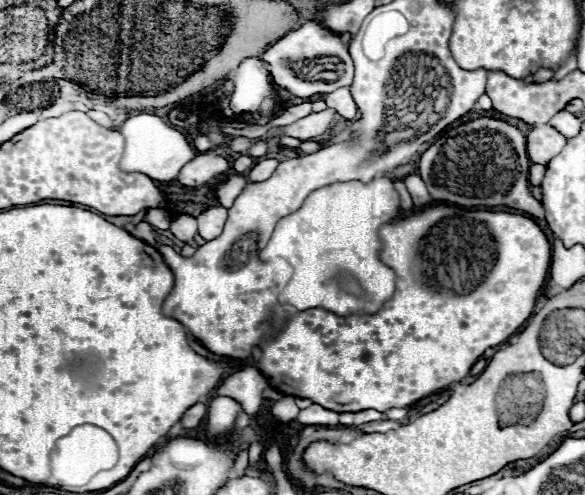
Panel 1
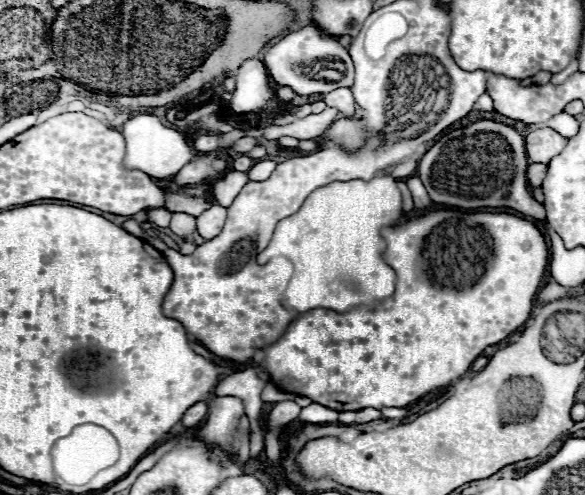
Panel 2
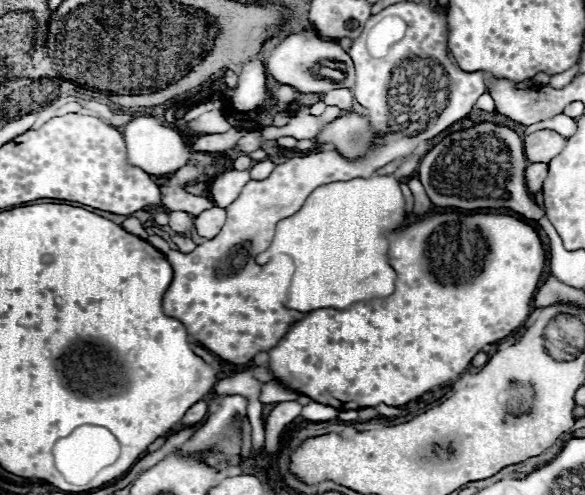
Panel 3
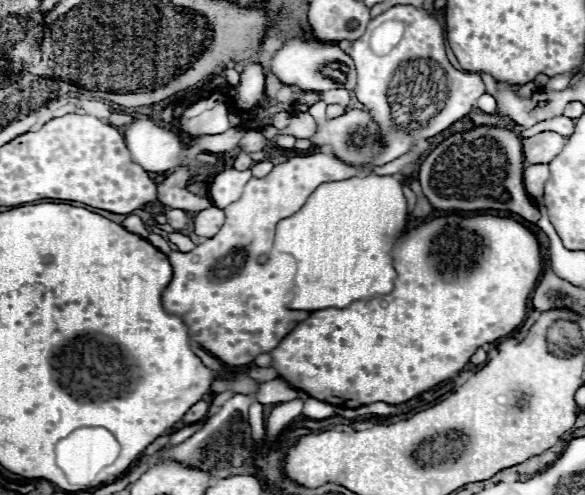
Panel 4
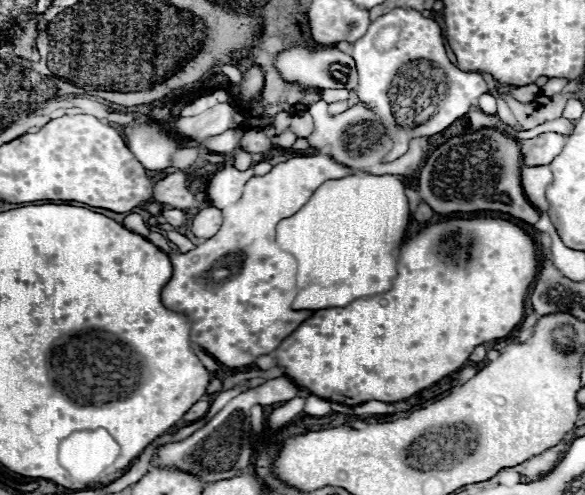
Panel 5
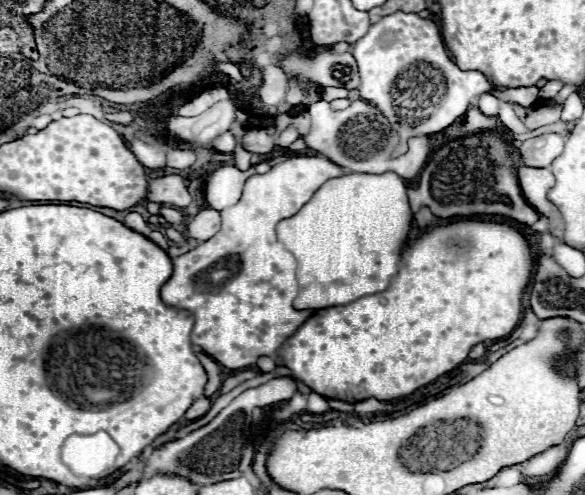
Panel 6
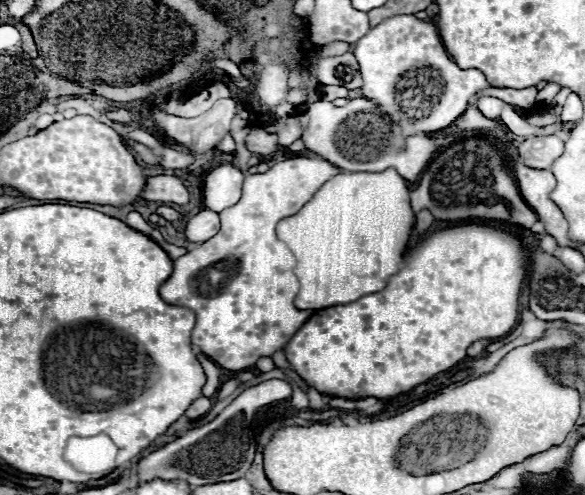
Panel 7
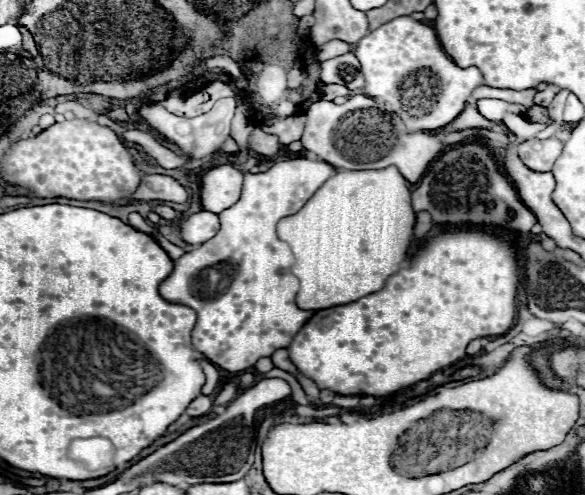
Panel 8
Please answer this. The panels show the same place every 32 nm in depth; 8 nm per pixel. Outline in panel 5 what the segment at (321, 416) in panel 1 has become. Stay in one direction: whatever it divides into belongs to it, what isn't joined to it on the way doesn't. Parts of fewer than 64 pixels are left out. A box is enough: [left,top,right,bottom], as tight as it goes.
[304,394,332,418]

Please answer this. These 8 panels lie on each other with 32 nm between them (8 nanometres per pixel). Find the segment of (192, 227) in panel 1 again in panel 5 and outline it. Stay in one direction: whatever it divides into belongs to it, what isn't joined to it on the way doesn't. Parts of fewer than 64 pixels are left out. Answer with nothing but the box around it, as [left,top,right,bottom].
[160,208,186,228]

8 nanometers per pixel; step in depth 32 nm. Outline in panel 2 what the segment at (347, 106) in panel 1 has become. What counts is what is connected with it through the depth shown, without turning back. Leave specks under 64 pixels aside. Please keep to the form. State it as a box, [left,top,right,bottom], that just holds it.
[324,88,354,116]

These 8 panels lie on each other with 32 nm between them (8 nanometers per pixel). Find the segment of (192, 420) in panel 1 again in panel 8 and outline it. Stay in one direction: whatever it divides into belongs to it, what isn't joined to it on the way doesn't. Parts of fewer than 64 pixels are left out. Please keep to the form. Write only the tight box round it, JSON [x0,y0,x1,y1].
[186,394,212,416]

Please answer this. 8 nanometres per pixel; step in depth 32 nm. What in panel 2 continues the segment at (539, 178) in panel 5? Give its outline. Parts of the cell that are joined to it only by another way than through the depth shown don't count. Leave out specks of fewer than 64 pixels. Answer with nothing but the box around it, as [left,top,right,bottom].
[526,164,548,190]

